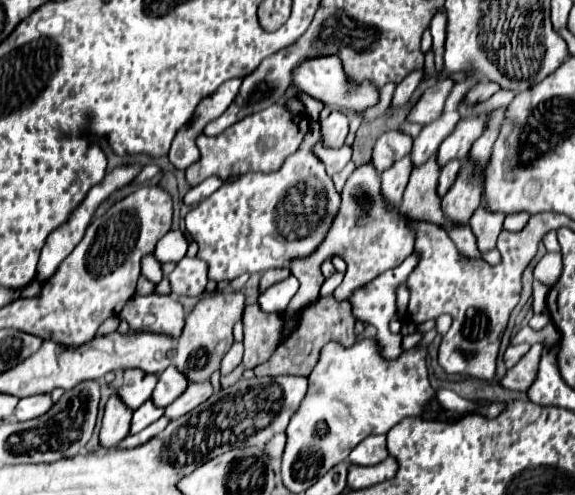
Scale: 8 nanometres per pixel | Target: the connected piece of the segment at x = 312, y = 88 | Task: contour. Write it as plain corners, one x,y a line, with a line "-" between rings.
316,56
316,58
306,58
302,62
304,62
302,66
298,64
298,68
294,68
294,84
302,92
318,98
330,111
364,110
364,108
374,106
378,102
378,90
374,86
346,84
346,76
344,76
342,62
338,56

